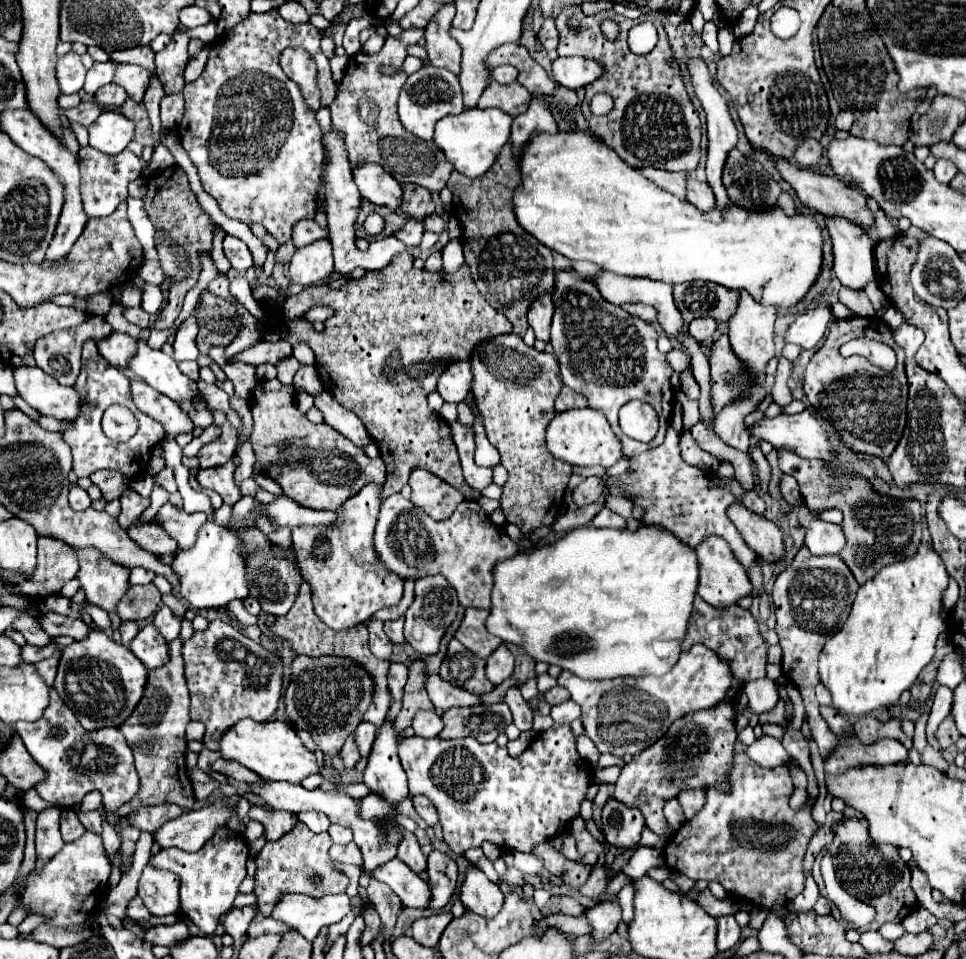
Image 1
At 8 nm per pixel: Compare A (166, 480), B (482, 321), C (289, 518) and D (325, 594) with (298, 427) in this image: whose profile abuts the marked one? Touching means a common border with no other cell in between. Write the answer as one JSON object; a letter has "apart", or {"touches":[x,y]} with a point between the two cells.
{"A":"apart","B":{"touches":[385,468]},"C":{"touches":[305,506]},"D":{"touches":[358,491]}}

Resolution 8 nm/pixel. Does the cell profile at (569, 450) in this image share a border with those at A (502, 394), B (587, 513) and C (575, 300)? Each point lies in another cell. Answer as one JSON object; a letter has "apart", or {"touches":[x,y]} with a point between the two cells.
{"A":{"touches":[548,449]},"B":"apart","C":{"touches":[610,427]}}

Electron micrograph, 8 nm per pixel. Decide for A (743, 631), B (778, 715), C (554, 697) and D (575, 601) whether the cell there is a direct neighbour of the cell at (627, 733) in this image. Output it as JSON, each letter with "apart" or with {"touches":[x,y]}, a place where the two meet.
{"A":{"touches":[714,652]},"B":"apart","C":{"touches":[565,689]},"D":{"touches":[623,676]}}

